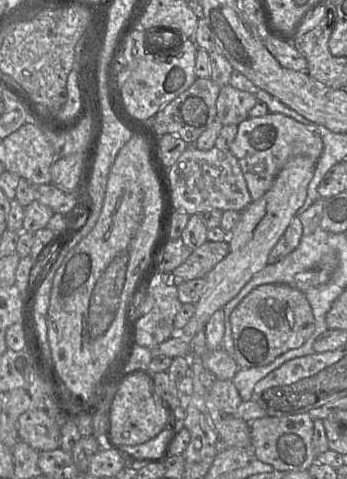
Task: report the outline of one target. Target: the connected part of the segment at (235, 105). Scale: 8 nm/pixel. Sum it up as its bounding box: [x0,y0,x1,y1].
[216,84,258,126]

